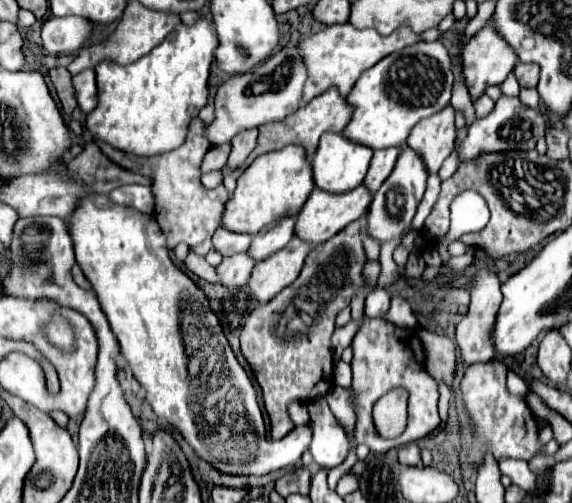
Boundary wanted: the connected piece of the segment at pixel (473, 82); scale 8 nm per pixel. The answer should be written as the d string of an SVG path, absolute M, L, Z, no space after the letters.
M489 22L473 38L467 40L461 58L463 58L465 84L467 84L467 90L469 90L471 98L479 98L483 94L483 90L491 84L501 84L519 62L519 56L517 56L515 48L511 44L507 44L507 40L497 32L493 22Z

